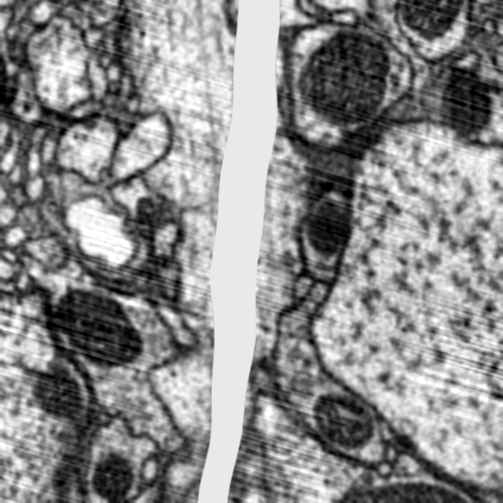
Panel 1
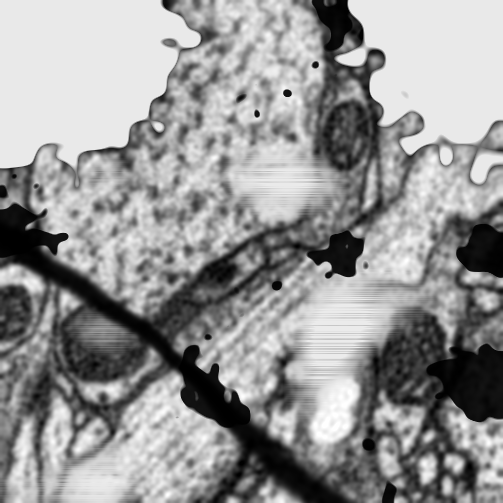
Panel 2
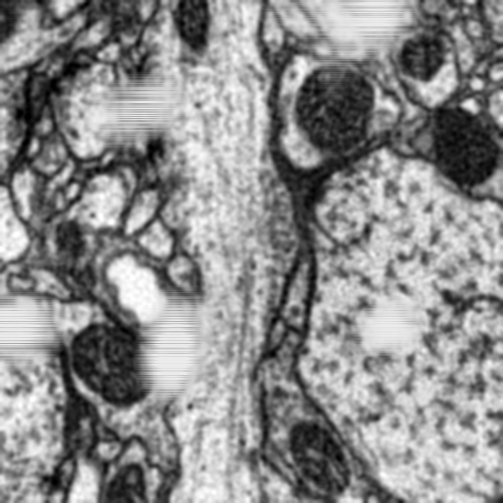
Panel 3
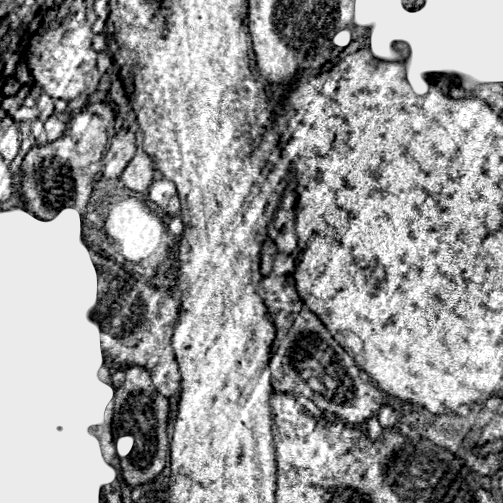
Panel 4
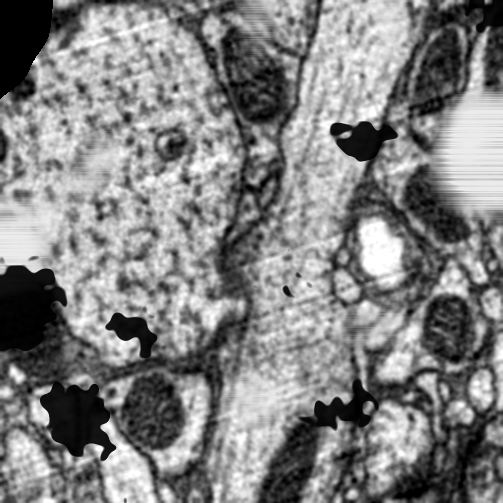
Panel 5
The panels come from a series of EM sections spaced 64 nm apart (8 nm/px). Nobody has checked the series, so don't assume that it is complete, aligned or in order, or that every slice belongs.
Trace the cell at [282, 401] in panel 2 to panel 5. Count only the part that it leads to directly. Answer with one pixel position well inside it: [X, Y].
[366, 310]

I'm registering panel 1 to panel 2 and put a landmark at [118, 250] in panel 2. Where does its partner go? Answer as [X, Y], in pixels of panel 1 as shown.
[412, 187]

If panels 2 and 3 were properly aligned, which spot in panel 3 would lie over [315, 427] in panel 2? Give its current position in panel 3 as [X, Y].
[132, 260]

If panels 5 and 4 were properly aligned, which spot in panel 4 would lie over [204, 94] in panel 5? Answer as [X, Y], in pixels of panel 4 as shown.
[358, 333]

